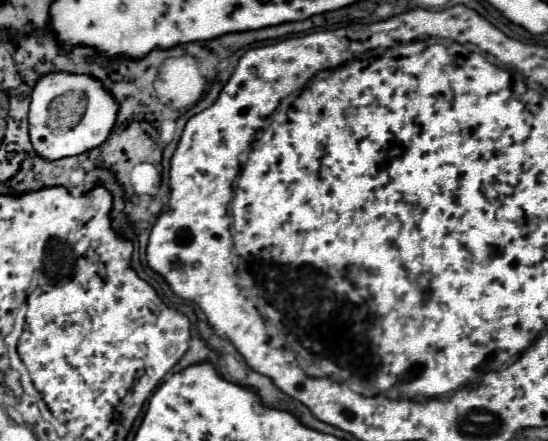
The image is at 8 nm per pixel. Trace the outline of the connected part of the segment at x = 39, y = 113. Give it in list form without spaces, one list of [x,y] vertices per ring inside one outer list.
[[[49,73],[37,81],[33,91],[29,109],[31,145],[37,155],[49,161],[89,153],[109,137],[117,111],[117,101],[97,79],[89,75]]]

